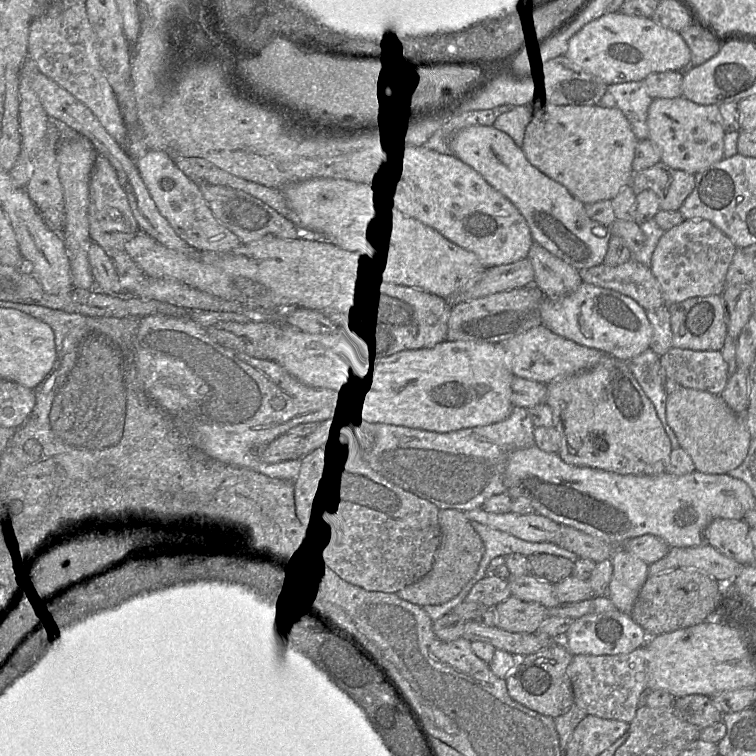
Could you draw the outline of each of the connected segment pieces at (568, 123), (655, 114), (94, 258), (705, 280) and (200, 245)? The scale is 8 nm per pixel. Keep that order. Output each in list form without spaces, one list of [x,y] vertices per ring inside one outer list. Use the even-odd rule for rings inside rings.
[[[546,104],[531,113],[521,147],[527,160],[550,179],[563,185],[583,204],[613,200],[619,191],[631,184],[634,176],[632,162],[639,140],[634,135],[625,115],[617,108],[600,105],[561,106]]]
[[[683,96],[653,99],[647,116],[649,137],[661,152],[661,161],[672,169],[696,174],[724,158],[725,130],[718,105],[699,105]]]
[[[91,243],[89,246],[88,260],[95,289],[106,295],[119,295],[121,293],[120,277],[111,259],[96,243]]]
[[[684,220],[665,231],[652,254],[650,266],[660,284],[665,304],[680,303],[692,297],[722,295],[726,288],[725,277],[737,249],[729,237],[708,220]]]
[[[148,150],[134,162],[160,213],[187,244],[199,252],[217,253],[232,251],[243,244],[240,238],[217,220],[197,184],[176,167],[166,152]]]

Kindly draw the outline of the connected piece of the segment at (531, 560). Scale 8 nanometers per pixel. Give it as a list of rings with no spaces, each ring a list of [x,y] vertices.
[[[537,553],[527,557],[529,573],[536,578],[556,584],[572,574],[573,562],[562,556]]]

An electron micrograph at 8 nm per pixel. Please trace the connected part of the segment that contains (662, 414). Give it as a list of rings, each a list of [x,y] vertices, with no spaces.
[[[649,347],[643,353],[630,359],[628,365],[644,394],[654,405],[657,416],[670,440],[671,448],[675,450],[681,448],[666,420],[667,393],[664,389],[664,374],[660,366],[660,357]]]

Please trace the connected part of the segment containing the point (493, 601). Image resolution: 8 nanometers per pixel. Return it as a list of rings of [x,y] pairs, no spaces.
[[[486,575],[472,587],[464,601],[476,602],[489,608],[495,608],[510,596],[508,579]]]

